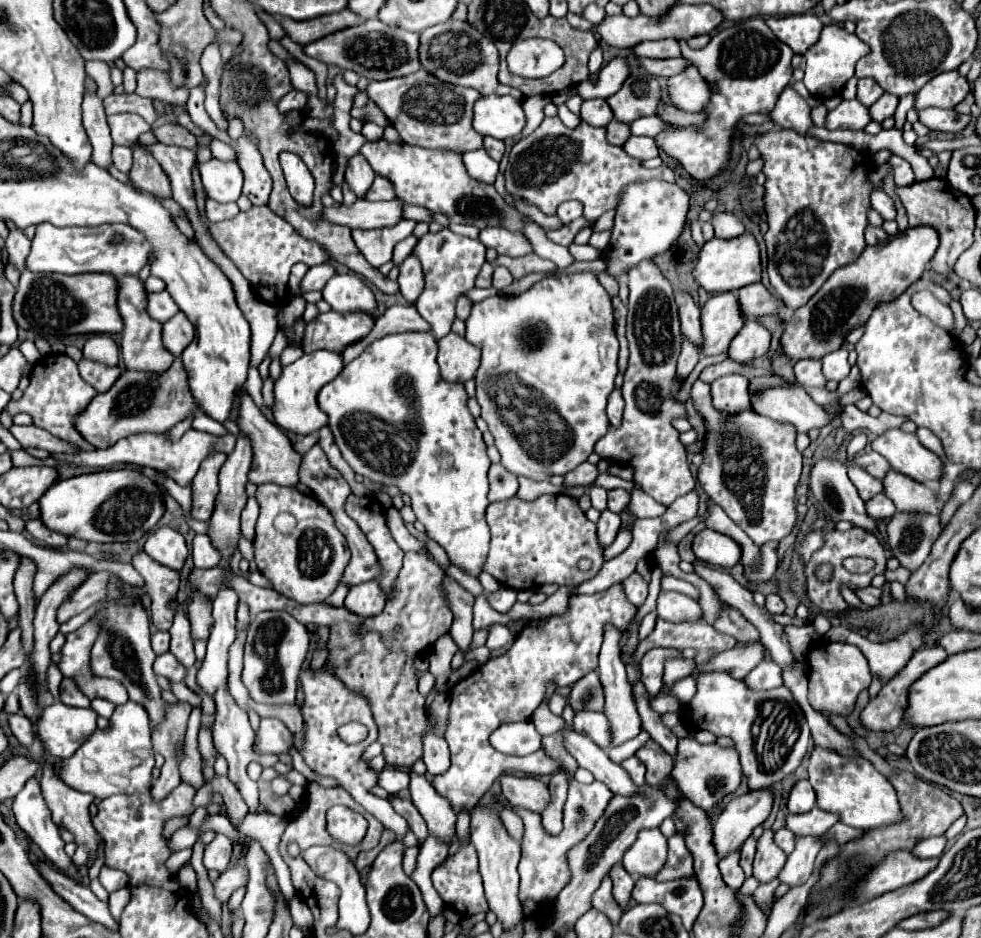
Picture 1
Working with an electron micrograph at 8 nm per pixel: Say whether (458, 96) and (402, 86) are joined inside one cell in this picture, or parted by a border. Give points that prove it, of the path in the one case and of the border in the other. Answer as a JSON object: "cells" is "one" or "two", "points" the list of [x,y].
{"cells":"one","points":[[422,85],[406,86]]}

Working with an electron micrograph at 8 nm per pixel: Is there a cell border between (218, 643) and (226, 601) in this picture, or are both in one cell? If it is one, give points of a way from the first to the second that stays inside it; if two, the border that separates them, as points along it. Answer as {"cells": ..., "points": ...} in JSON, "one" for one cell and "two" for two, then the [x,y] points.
{"cells":"one","points":[[224,622]]}

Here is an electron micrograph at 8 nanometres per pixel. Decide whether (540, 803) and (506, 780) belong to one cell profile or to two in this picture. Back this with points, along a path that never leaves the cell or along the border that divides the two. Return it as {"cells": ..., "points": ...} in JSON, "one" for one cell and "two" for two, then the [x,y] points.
{"cells":"one","points":[[525,790]]}

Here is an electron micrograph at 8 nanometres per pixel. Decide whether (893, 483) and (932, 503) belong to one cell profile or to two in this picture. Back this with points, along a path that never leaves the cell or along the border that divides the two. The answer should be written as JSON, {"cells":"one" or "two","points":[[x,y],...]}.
{"cells":"one","points":[[913,499]]}

